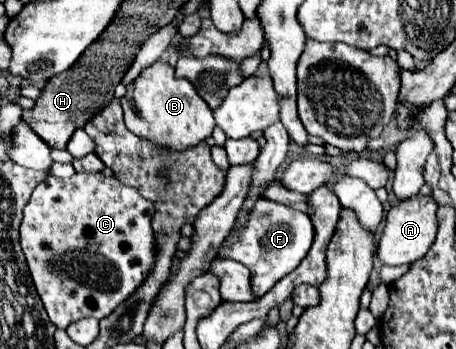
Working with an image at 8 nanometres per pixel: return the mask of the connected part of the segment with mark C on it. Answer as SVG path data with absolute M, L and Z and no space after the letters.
M75 173L71 179L59 179L49 175L47 179L43 179L31 195L31 201L25 205L23 209L23 221L21 221L21 247L33 277L33 283L37 287L37 293L45 305L45 311L51 319L51 323L57 329L65 329L67 325L71 325L73 321L79 321L83 317L95 317L95 319L103 319L107 315L111 315L115 311L115 307L119 307L129 295L135 293L137 287L141 287L141 283L147 279L147 275L153 271L155 267L155 237L151 231L151 215L155 213L155 205L147 199L143 199L143 195L139 195L139 191L119 183L115 177L105 177L103 173Z

